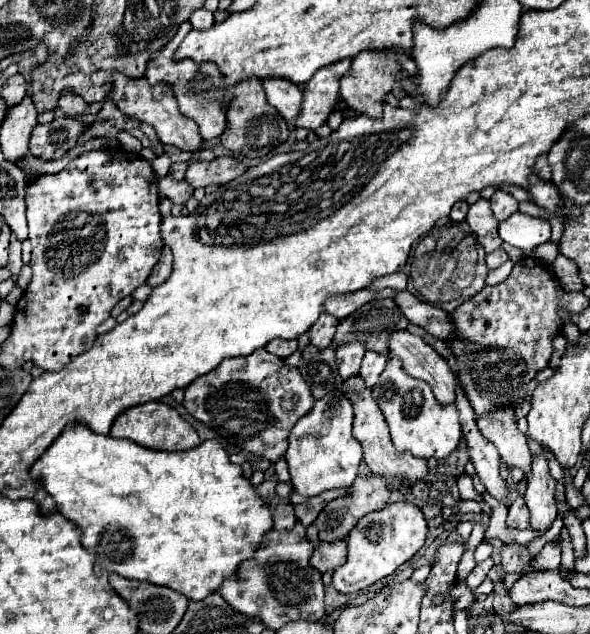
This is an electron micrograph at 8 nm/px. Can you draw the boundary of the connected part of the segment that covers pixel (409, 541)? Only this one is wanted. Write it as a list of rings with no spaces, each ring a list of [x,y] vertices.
[[[388,503],[382,511],[372,511],[364,515],[350,531],[348,543],[348,561],[342,567],[334,569],[332,585],[344,593],[356,593],[368,589],[372,583],[392,575],[402,563],[406,563],[426,541],[426,519],[414,503]]]

